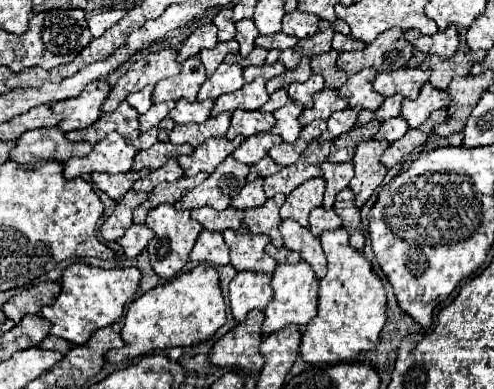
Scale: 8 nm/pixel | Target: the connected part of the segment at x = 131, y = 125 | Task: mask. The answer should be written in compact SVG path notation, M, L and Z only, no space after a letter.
M124 101L116 111L112 113L102 113L96 123L92 123L86 129L70 131L66 137L70 141L88 141L96 145L100 139L104 139L110 131L118 131L128 139L136 139L140 135L140 123L138 123L138 113Z

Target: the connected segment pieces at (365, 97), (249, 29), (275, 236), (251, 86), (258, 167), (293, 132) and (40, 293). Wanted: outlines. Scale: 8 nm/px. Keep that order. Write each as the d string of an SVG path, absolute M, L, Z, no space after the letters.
M364 69L356 75L350 75L344 87L338 91L340 97L348 97L350 107L360 105L362 109L376 111L382 105L384 97L372 89L372 81L376 77L376 69Z
M242 19L236 23L236 41L240 43L240 55L248 55L254 49L254 39L260 35L252 19Z
M278 193L272 199L268 199L264 205L244 211L244 221L248 229L252 233L266 233L276 247L282 245L282 235L278 231L278 225L282 219L278 215L278 209L284 205L284 201L286 201L286 195Z
M258 77L234 93L220 95L212 107L212 115L216 117L222 111L236 111L236 109L260 109L266 101L268 101L266 79Z
M264 157L264 159L260 159L256 165L250 167L250 175L248 175L248 179L252 181L254 177L268 177L268 175L280 171L280 169L282 169L282 167L280 167L278 163L274 163L270 157Z
M288 99L284 107L274 111L276 125L272 127L272 133L280 135L286 143L294 143L298 139L300 129L302 129L302 125L298 123L298 115L302 113L302 109L304 109L302 103L296 103L296 101Z
M44 281L30 289L24 289L22 293L14 295L10 301L2 305L2 311L8 319L18 323L28 313L40 313L42 307L56 301L60 293L60 285L56 281Z

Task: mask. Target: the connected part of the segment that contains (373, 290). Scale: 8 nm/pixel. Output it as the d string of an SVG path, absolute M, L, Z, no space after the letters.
M344 227L320 235L328 257L328 273L320 281L318 315L306 325L300 345L300 357L308 363L356 361L360 353L376 347L386 323L386 291L382 279L374 273L370 261L348 243L350 233Z

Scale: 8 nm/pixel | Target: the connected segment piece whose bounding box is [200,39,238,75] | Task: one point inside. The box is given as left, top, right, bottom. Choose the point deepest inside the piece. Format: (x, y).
(211, 58)

